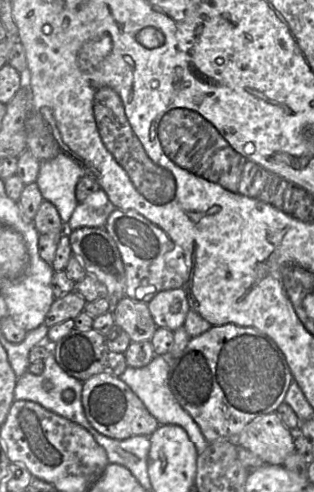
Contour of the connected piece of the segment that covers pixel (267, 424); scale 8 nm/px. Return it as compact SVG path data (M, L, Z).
M276 412L253 419L236 442L270 465L283 465L286 457L295 451L294 432L283 424Z

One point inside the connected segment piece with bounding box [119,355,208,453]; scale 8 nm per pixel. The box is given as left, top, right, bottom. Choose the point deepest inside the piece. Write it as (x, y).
(150, 383)

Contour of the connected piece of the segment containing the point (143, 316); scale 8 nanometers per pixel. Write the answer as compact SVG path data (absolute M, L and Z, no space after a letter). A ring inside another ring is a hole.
M127 296L112 308L114 323L121 327L133 342L151 341L158 328L147 303Z

